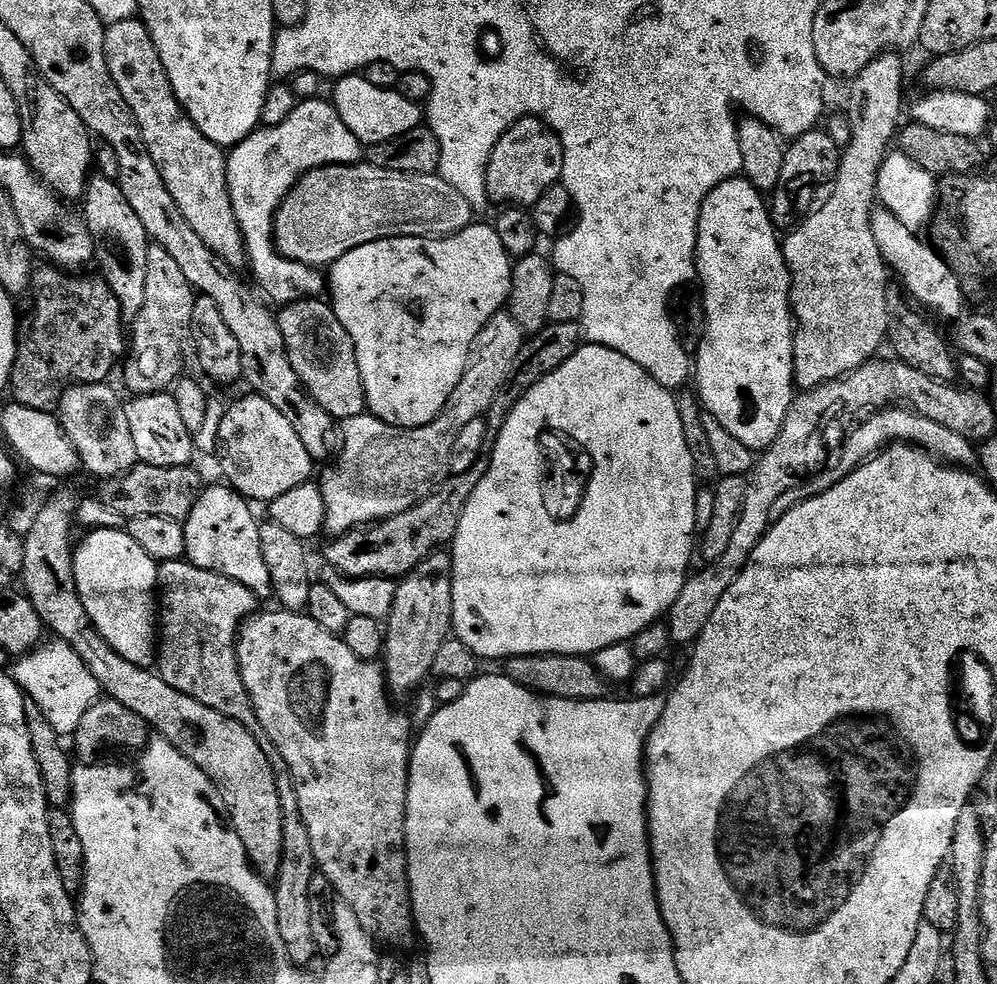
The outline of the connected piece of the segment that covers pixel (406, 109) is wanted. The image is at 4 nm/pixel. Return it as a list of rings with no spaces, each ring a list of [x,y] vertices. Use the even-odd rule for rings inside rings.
[[[362,74],[339,77],[335,84],[330,102],[338,110],[338,118],[342,118],[346,130],[350,130],[350,134],[354,134],[361,144],[385,144],[415,133],[421,127],[421,105],[406,101],[394,90],[378,90],[378,86],[370,86]]]

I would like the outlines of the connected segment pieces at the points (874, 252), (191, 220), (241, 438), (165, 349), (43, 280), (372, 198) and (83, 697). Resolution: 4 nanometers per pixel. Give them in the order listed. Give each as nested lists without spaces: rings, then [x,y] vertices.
[[[885,54],[874,58],[851,81],[852,89],[848,92],[848,110],[846,109],[850,142],[842,150],[830,198],[815,214],[791,229],[782,240],[784,261],[788,263],[788,273],[792,279],[790,303],[795,320],[792,378],[795,387],[800,390],[817,388],[829,384],[831,380],[840,380],[843,376],[850,375],[863,364],[875,361],[876,351],[880,347],[883,349],[886,344],[890,269],[878,250],[878,244],[874,242],[872,214],[878,200],[876,183],[880,167],[884,157],[889,155],[902,124],[900,106],[904,102],[904,64],[896,56],[899,55]]]
[[[139,18],[107,25],[104,49],[110,78],[114,86],[118,86],[118,94],[122,94],[142,134],[142,142],[146,142],[146,150],[150,150],[150,158],[154,158],[154,166],[158,166],[162,182],[182,212],[182,218],[218,259],[233,270],[243,269],[248,263],[248,251],[230,202],[225,149],[207,140],[184,113],[162,66],[162,58],[158,58],[148,27]]]
[[[247,394],[236,400],[224,412],[216,428],[216,440],[220,443],[220,464],[232,491],[249,502],[257,500],[261,506],[271,504],[274,498],[309,483],[313,479],[314,461],[302,446],[294,426],[266,398]]]
[[[149,245],[147,252],[147,262],[146,262],[146,301],[143,302],[142,311],[139,314],[138,318],[132,322],[132,327],[130,330],[130,345],[128,348],[128,355],[125,357],[122,372],[124,368],[124,384],[127,390],[130,392],[129,395],[133,397],[139,396],[151,396],[156,392],[165,392],[168,389],[171,389],[176,383],[177,380],[183,375],[182,370],[184,368],[184,354],[188,348],[191,347],[192,341],[192,326],[193,326],[193,312],[194,312],[194,302],[196,301],[196,291],[190,286],[186,280],[186,276],[182,273],[182,270],[179,269],[178,262],[171,258],[170,254],[167,254],[166,250],[158,247],[156,245]]]
[[[55,266],[37,267],[32,274],[32,321],[28,324],[28,337],[23,337],[16,350],[12,367],[10,396],[15,403],[30,410],[52,412],[59,409],[60,400],[68,388],[77,385],[104,384],[112,371],[117,371],[126,352],[126,321],[114,298],[114,290],[102,278],[91,280],[88,274],[69,274]]]
[[[367,162],[359,164],[331,164],[327,168],[316,168],[301,176],[296,187],[276,211],[276,250],[287,260],[307,264],[309,268],[323,269],[331,266],[350,250],[366,246],[370,242],[390,238],[430,238],[452,236],[470,227],[474,213],[470,202],[455,192],[438,174],[398,174],[394,170],[382,170]]]
[[[53,639],[52,642],[53,644],[45,643],[30,655],[21,657],[18,662],[20,667],[14,671],[14,679],[25,697],[36,704],[38,710],[42,710],[44,720],[54,726],[60,737],[68,738],[75,732],[82,716],[101,699],[102,693],[98,682],[94,682],[78,654],[60,639]]]

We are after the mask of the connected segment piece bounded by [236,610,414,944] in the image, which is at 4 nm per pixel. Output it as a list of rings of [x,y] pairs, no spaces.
[[[275,611],[253,614],[240,625],[236,657],[244,688],[264,731],[264,740],[278,750],[292,776],[300,821],[310,834],[310,850],[314,850],[319,875],[332,883],[340,895],[339,903],[354,912],[360,929],[373,941],[400,944],[404,936],[414,932],[408,898],[408,857],[404,854],[412,724],[388,705],[390,693],[379,663],[358,660],[337,633],[322,630],[314,618],[299,612]]]

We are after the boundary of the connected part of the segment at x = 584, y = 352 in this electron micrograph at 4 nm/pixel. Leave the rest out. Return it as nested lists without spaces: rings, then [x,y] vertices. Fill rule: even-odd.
[[[585,343],[576,349],[576,353],[565,364],[558,366],[558,370],[546,374],[546,378],[542,378],[535,384],[516,403],[514,410],[510,410],[502,430],[495,433],[494,443],[491,445],[491,448],[493,447],[492,461],[487,461],[482,482],[478,482],[474,494],[470,494],[470,502],[466,502],[466,510],[462,510],[462,518],[458,522],[456,536],[450,545],[450,555],[452,557],[452,631],[455,639],[461,640],[477,658],[481,661],[497,660],[497,662],[512,660],[516,656],[582,656],[592,658],[595,657],[597,652],[606,650],[606,646],[614,646],[615,644],[635,640],[642,630],[646,630],[650,625],[657,623],[661,617],[672,609],[678,594],[682,594],[684,584],[688,581],[690,575],[688,567],[692,564],[692,556],[694,560],[694,537],[698,532],[698,526],[694,522],[698,481],[694,470],[694,458],[690,458],[690,446],[686,446],[686,430],[682,426],[682,418],[678,414],[676,402],[677,397],[669,389],[663,388],[658,381],[650,378],[650,374],[646,374],[646,370],[642,370],[642,366],[630,362],[630,358],[626,358],[606,346]]]

